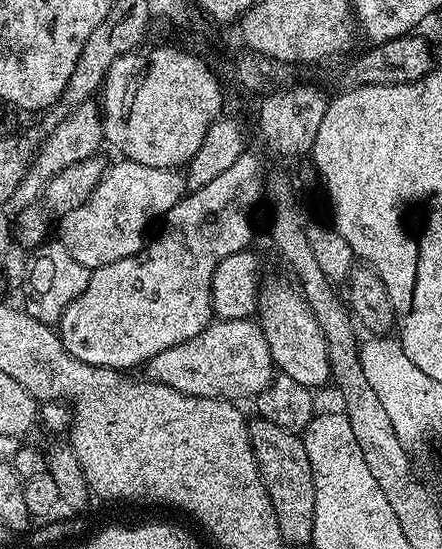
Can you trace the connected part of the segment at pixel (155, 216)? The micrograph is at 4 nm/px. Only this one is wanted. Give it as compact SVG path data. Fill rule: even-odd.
M119 159L112 169L110 166L104 172L93 195L58 222L58 240L87 269L116 263L117 259L141 252L149 237L147 228L169 212L183 198L186 189L187 178L179 169L145 167L136 161Z

